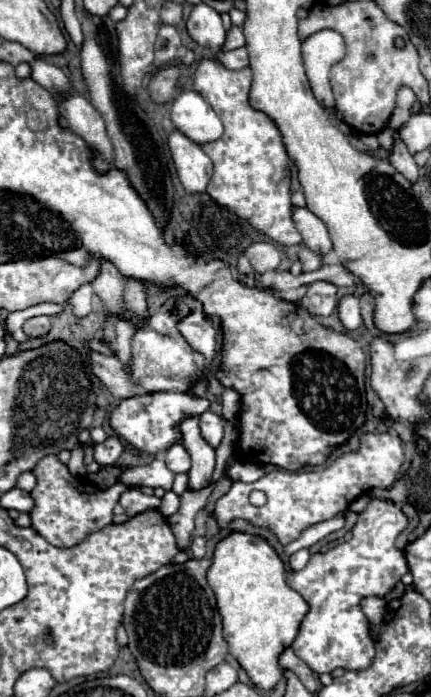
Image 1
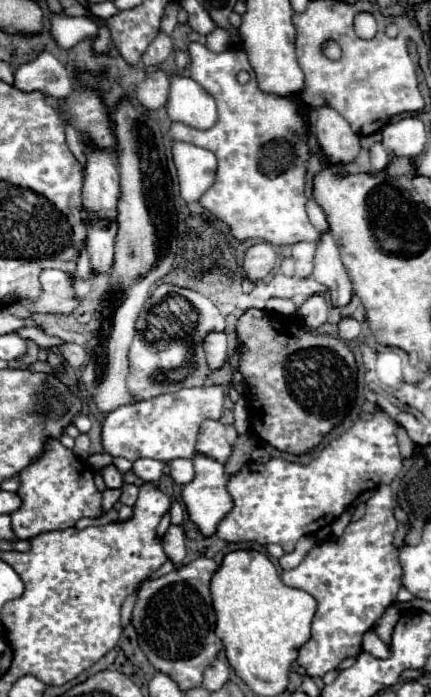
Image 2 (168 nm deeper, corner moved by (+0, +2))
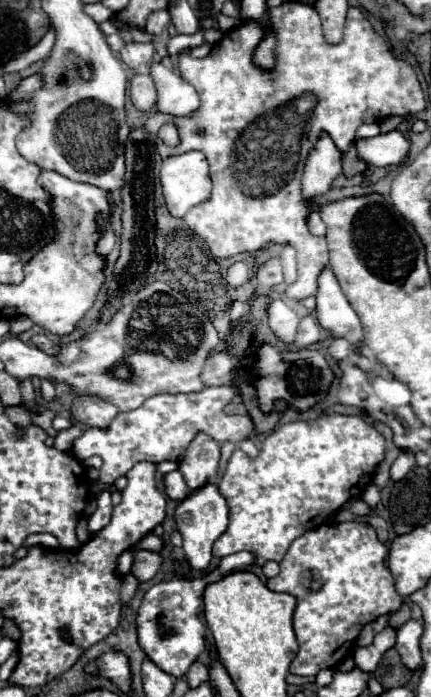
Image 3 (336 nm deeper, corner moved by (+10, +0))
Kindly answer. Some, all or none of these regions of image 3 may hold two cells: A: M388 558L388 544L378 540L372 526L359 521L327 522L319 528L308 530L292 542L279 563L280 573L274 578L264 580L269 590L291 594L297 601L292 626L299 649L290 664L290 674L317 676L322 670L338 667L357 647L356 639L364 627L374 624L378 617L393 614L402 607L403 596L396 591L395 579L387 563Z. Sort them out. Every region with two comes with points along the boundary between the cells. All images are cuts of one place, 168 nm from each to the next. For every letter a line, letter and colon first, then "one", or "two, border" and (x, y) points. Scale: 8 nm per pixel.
A: one

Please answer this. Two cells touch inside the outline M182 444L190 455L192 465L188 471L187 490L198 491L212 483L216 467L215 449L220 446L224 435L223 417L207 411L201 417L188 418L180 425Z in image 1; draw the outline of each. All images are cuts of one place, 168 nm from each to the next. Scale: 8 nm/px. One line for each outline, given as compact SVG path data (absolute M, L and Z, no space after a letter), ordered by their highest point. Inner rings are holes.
M207 411L199 417L200 434L210 447L217 449L224 435L223 417Z
M199 417L188 418L180 425L182 444L190 455L192 465L188 471L187 490L198 491L206 488L212 483L213 473L216 467L215 449L207 444L206 440L202 438L199 428Z

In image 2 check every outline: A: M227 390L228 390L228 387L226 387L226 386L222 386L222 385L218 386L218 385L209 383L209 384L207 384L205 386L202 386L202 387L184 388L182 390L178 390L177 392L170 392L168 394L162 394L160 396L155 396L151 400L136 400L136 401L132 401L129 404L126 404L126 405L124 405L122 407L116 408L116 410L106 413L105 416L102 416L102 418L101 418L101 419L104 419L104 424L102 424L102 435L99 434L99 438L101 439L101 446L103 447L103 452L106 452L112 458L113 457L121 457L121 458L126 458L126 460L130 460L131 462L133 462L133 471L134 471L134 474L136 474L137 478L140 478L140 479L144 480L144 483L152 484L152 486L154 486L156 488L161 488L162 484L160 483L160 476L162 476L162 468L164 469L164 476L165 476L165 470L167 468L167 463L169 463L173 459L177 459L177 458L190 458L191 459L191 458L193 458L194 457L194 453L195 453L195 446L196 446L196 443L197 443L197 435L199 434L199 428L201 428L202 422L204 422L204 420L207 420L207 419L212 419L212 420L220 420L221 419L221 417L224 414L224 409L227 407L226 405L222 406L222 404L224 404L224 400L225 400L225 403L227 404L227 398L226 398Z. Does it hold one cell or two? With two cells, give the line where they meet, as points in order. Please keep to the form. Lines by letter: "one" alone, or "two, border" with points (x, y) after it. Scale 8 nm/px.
A: two, border (133, 463), (140, 457), (152, 457), (155, 460), (158, 459), (166, 463)

